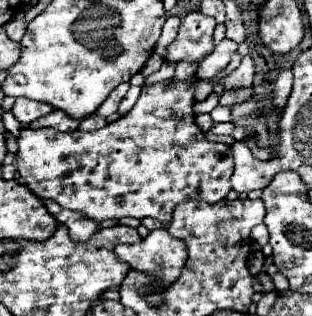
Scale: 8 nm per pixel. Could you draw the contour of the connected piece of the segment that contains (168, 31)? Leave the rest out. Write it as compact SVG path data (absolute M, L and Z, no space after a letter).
M170 16L170 18L164 22L162 34L160 34L160 42L156 44L156 50L154 50L156 54L166 56L166 48L174 42L176 32L178 32L178 26L180 26L180 18L178 18L178 16Z

